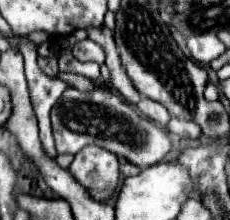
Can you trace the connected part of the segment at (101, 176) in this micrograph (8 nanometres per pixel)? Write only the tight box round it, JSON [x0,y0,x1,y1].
[68,146,122,202]

